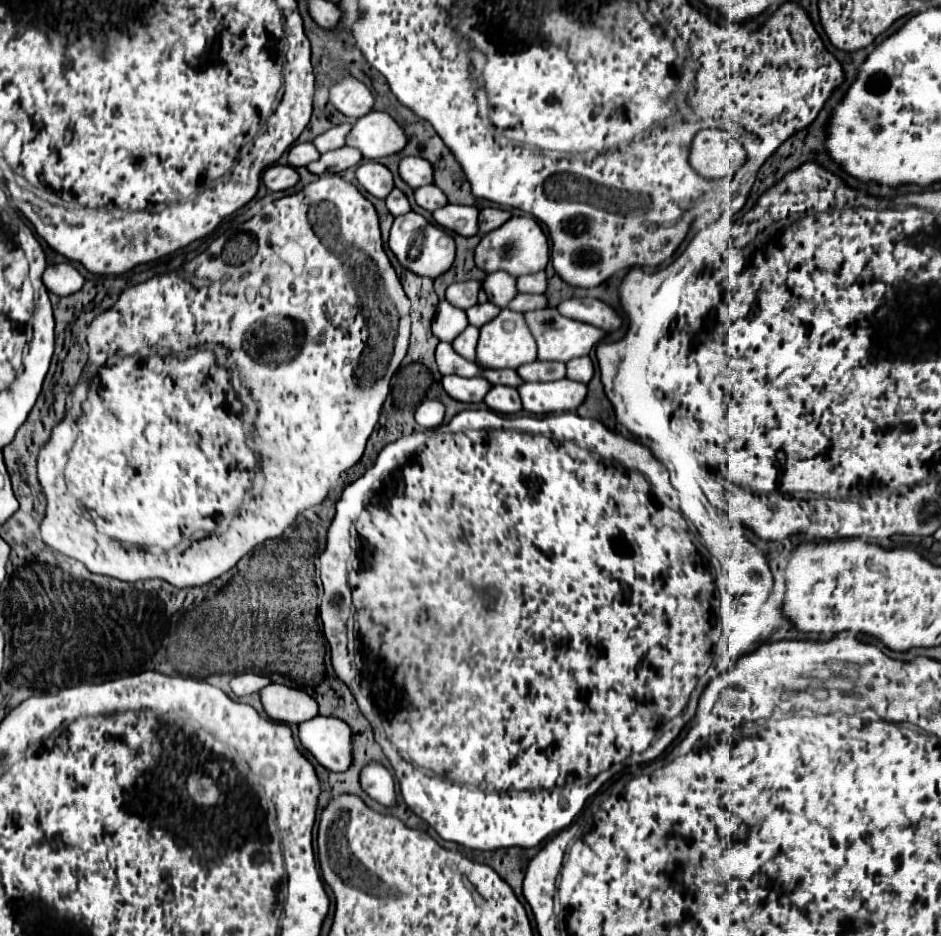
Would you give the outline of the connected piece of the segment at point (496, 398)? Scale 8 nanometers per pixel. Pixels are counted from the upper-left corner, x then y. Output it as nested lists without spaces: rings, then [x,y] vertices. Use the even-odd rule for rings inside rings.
[[[493,386],[485,396],[485,404],[499,414],[517,414],[523,410],[519,392],[511,386]]]

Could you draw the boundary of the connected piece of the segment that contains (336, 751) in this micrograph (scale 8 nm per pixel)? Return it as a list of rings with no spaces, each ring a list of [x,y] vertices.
[[[315,716],[299,724],[301,744],[331,772],[351,766],[351,728],[339,718]]]

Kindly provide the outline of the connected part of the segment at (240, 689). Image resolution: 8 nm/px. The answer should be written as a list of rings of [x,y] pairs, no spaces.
[[[239,674],[231,680],[231,690],[237,694],[237,696],[247,696],[247,694],[253,694],[253,692],[259,692],[263,686],[269,686],[271,684],[271,678],[267,676],[259,676],[259,674]]]

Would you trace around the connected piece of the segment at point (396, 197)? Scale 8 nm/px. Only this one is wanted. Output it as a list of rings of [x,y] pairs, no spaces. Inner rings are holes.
[[[395,188],[395,190],[385,198],[385,202],[387,202],[387,208],[389,208],[389,212],[391,212],[393,216],[403,216],[403,214],[411,212],[411,204],[409,204],[407,196],[405,196],[399,188]]]

